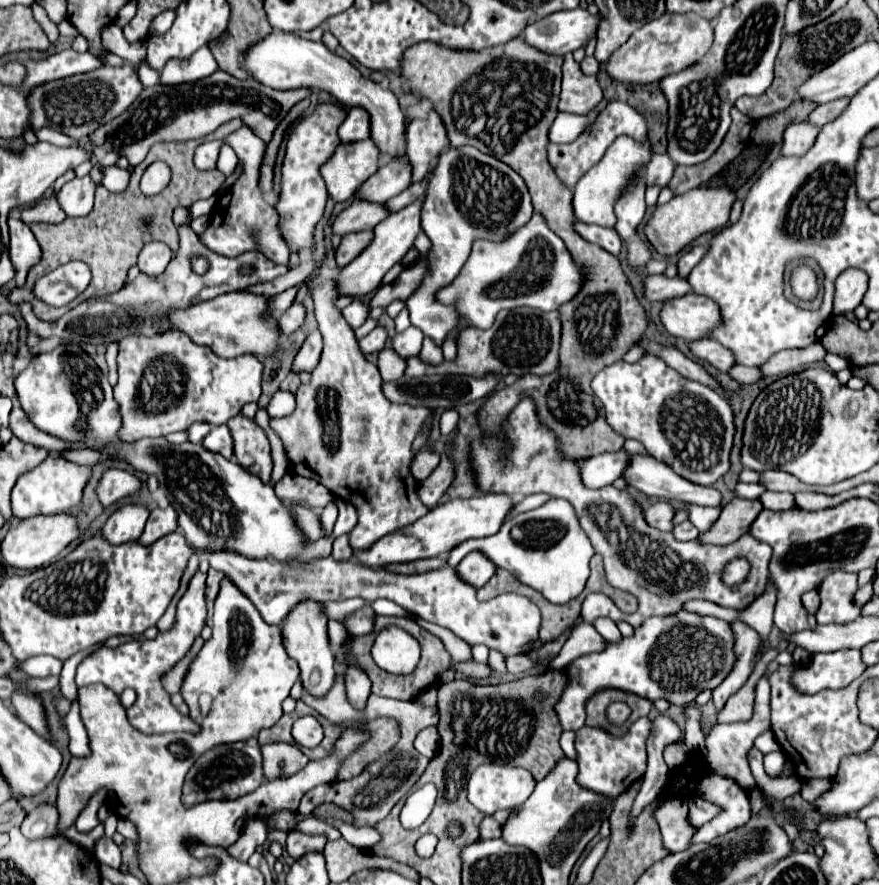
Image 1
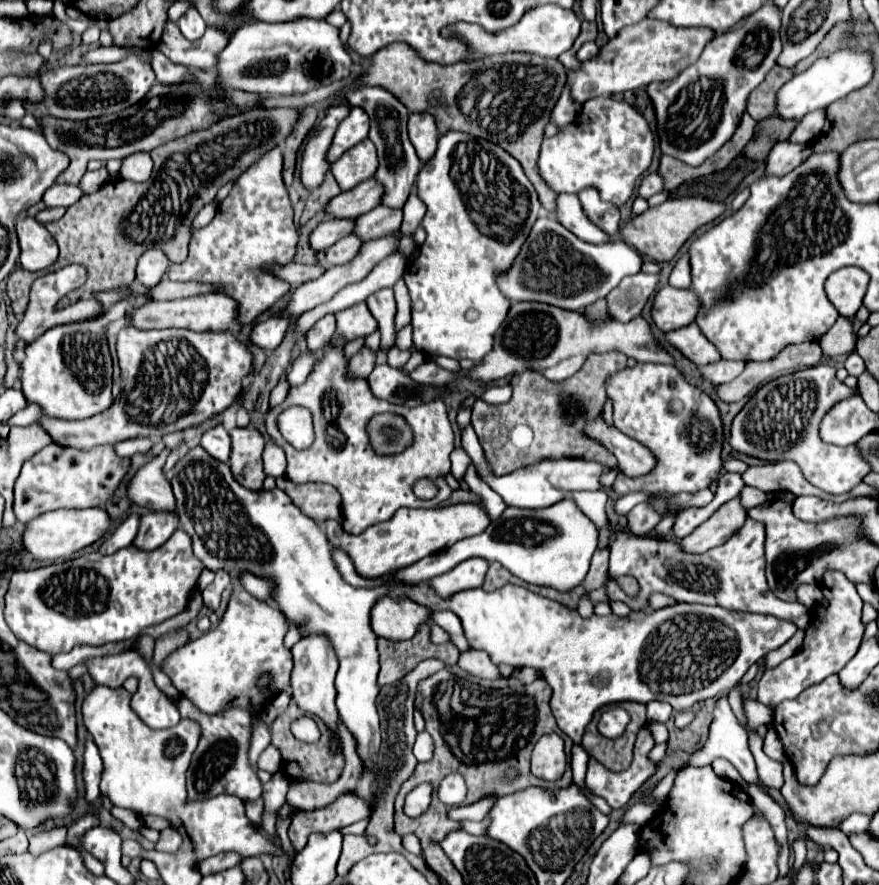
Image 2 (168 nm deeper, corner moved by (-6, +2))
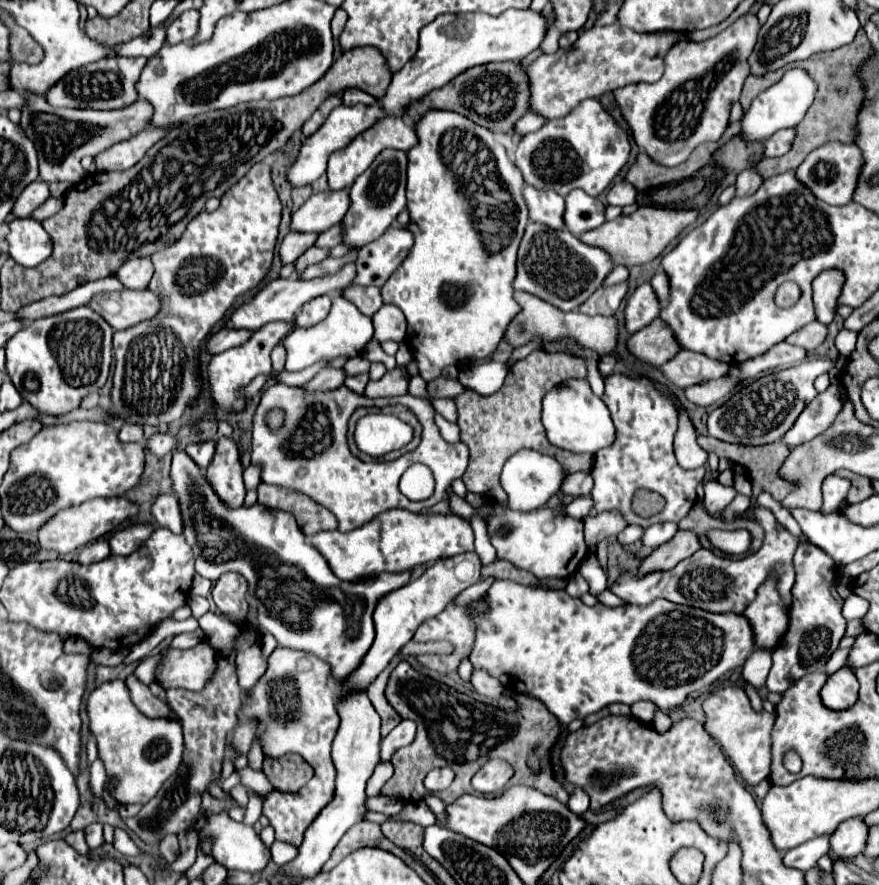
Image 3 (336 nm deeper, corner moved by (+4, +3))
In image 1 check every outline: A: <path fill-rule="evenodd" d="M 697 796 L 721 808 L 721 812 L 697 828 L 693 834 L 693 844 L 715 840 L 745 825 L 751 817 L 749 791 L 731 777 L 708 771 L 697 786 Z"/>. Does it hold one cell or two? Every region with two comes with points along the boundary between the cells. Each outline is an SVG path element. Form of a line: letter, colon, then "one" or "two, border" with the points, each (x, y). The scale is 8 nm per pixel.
A: one

